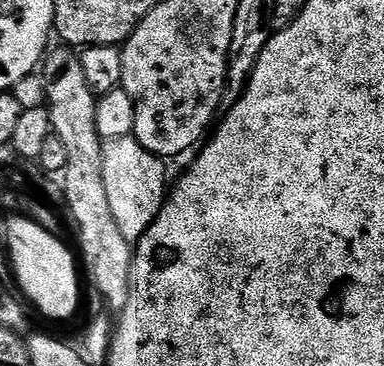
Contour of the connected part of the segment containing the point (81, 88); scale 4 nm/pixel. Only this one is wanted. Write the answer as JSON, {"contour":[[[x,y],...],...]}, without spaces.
{"contour":[[[71,49],[63,50],[67,51],[52,50],[41,64],[47,94],[45,103],[51,113],[51,130],[59,138],[61,145],[65,145],[65,153],[69,156],[67,167],[61,173],[63,195],[67,198],[67,207],[71,210],[76,225],[79,226],[77,251],[81,256],[86,278],[87,275],[91,278],[92,285],[103,294],[103,299],[109,306],[119,309],[127,298],[133,247],[125,241],[125,237],[121,237],[121,229],[117,229],[113,209],[109,209],[103,176],[104,140],[97,133],[97,97],[85,81],[78,54]]]}

